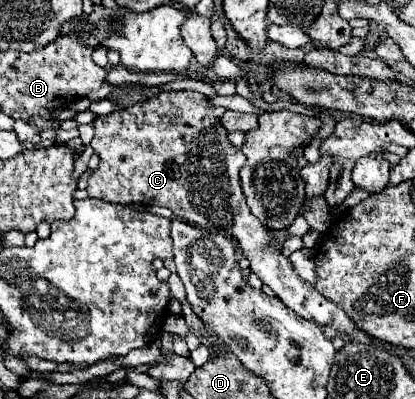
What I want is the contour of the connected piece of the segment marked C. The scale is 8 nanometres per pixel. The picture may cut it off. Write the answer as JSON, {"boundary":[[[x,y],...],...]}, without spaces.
{"boundary":[[[170,91],[170,93],[158,93],[152,95],[150,99],[144,99],[132,107],[120,109],[112,115],[98,117],[94,121],[94,139],[90,147],[94,153],[100,157],[100,167],[88,177],[88,195],[94,199],[102,199],[108,203],[122,203],[122,205],[132,205],[140,203],[144,207],[148,205],[158,205],[170,209],[176,217],[206,229],[206,231],[220,231],[220,233],[230,233],[236,237],[240,243],[246,259],[250,261],[252,273],[256,273],[264,285],[268,285],[288,309],[292,309],[298,317],[320,323],[320,325],[330,325],[336,333],[346,333],[352,337],[352,341],[368,345],[368,347],[380,347],[376,339],[372,339],[368,333],[358,329],[354,321],[344,313],[342,307],[330,303],[322,295],[316,293],[316,289],[302,281],[294,269],[288,257],[282,257],[280,249],[276,249],[272,233],[262,225],[248,209],[242,187],[240,187],[240,177],[238,171],[246,163],[246,157],[228,141],[228,133],[220,125],[224,109],[210,105],[208,97],[204,97],[198,91]]]}

